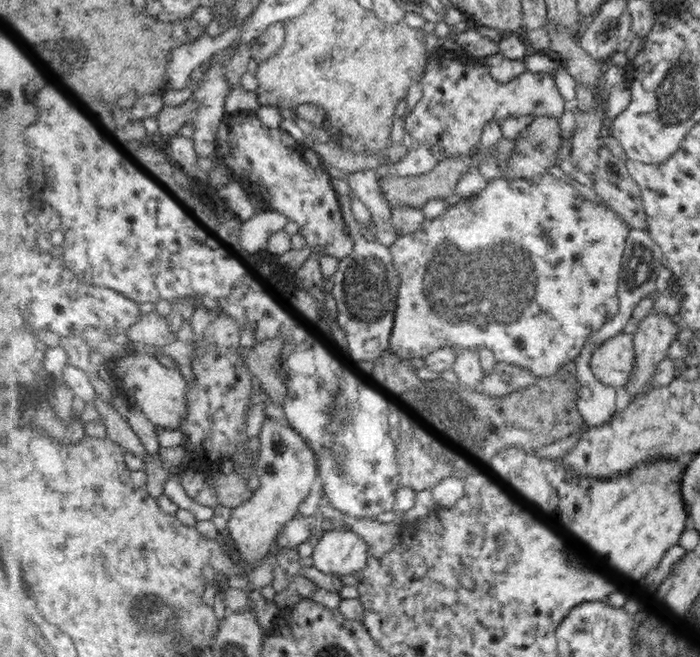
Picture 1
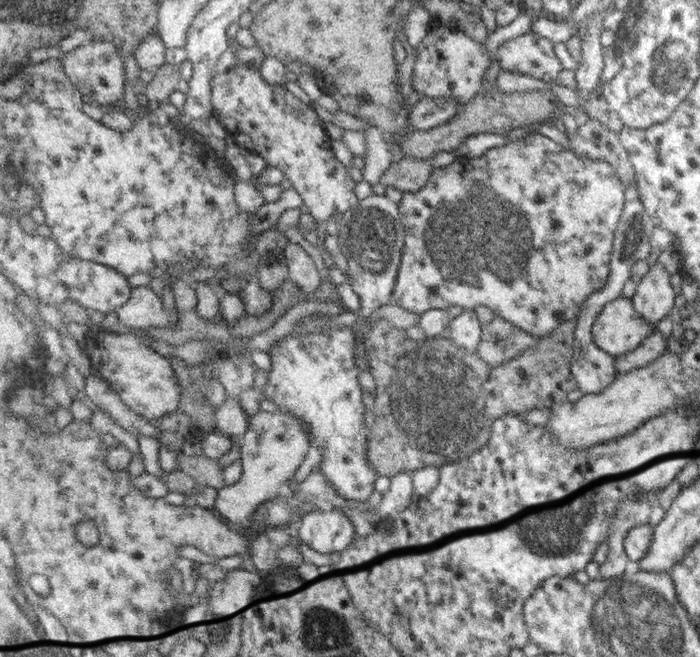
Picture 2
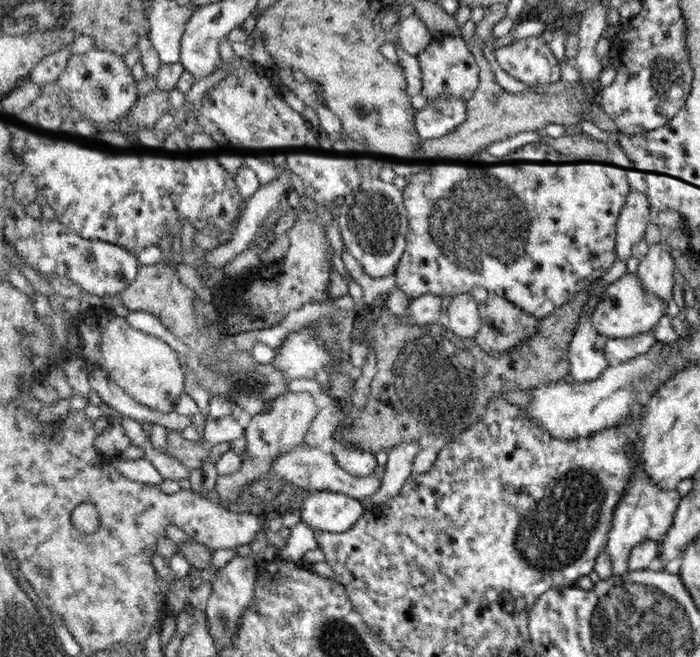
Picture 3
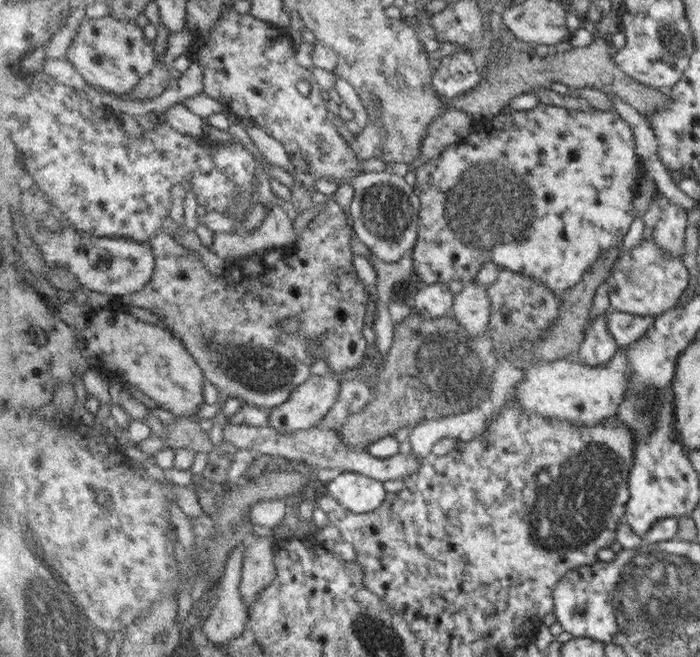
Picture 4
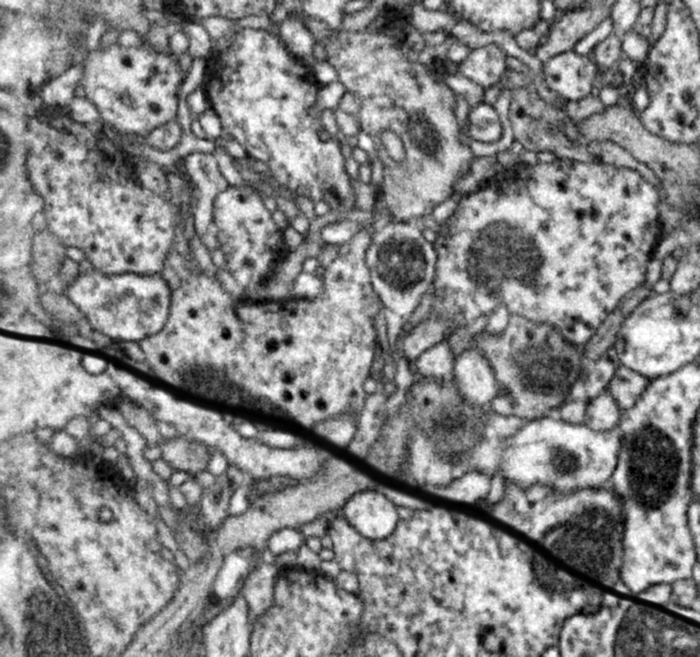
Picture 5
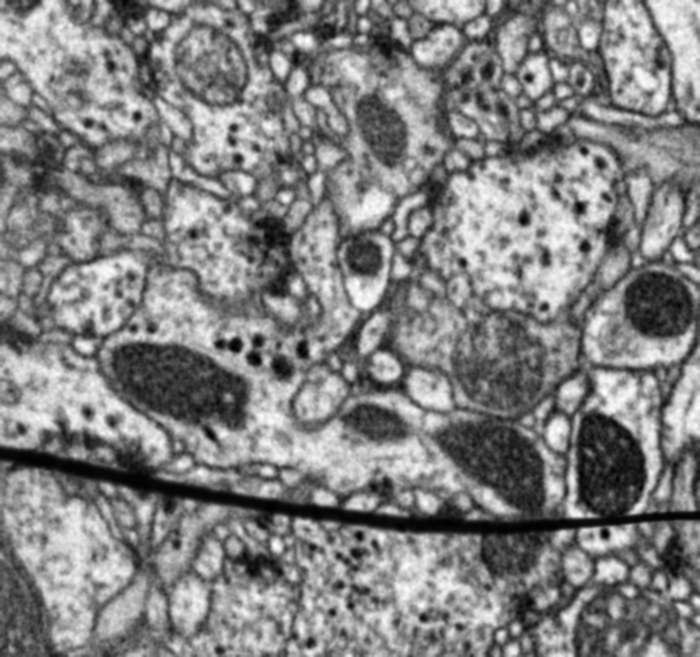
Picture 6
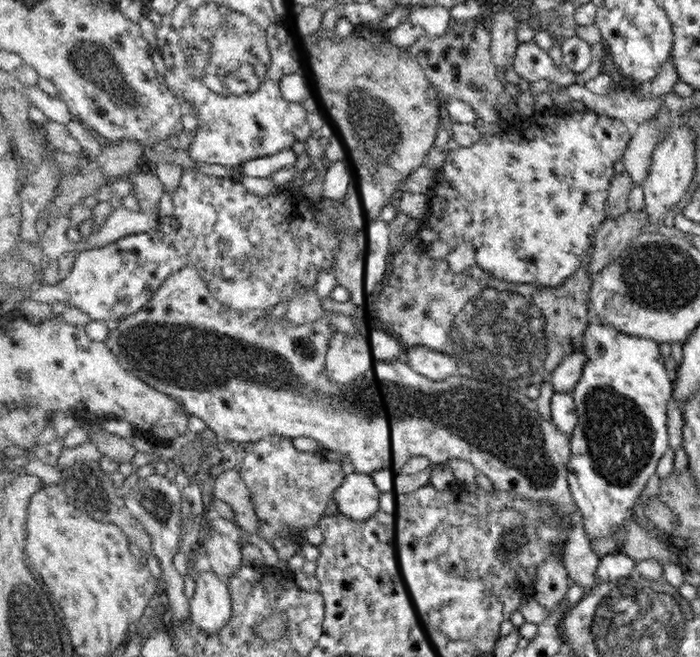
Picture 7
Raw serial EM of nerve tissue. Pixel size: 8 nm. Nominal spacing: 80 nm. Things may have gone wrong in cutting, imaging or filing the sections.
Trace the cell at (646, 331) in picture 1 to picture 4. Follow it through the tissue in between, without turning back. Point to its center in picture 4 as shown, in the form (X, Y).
(669, 235)

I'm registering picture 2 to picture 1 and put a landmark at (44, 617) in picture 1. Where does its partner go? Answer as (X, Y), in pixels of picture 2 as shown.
(29, 592)

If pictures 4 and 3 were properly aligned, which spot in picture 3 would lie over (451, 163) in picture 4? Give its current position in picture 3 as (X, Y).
(443, 176)

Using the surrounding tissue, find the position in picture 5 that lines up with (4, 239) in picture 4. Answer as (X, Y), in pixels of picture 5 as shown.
(15, 274)

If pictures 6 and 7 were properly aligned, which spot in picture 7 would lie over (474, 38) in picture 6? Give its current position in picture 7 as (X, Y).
(464, 22)

